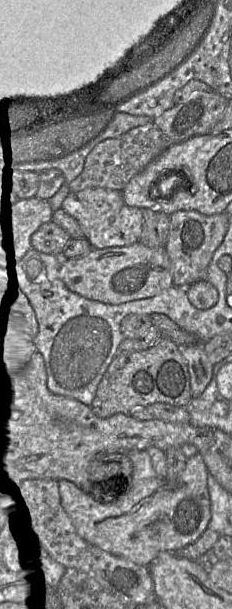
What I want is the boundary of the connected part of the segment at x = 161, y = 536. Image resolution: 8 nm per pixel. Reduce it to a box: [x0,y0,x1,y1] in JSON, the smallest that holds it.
[58,450,211,567]

